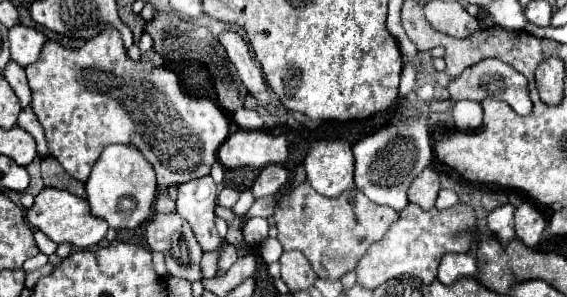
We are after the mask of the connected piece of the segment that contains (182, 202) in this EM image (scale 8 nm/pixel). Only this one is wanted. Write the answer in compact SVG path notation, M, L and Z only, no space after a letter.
M210 176L190 180L176 186L176 210L188 220L204 252L220 248L220 234L214 226L216 184Z

